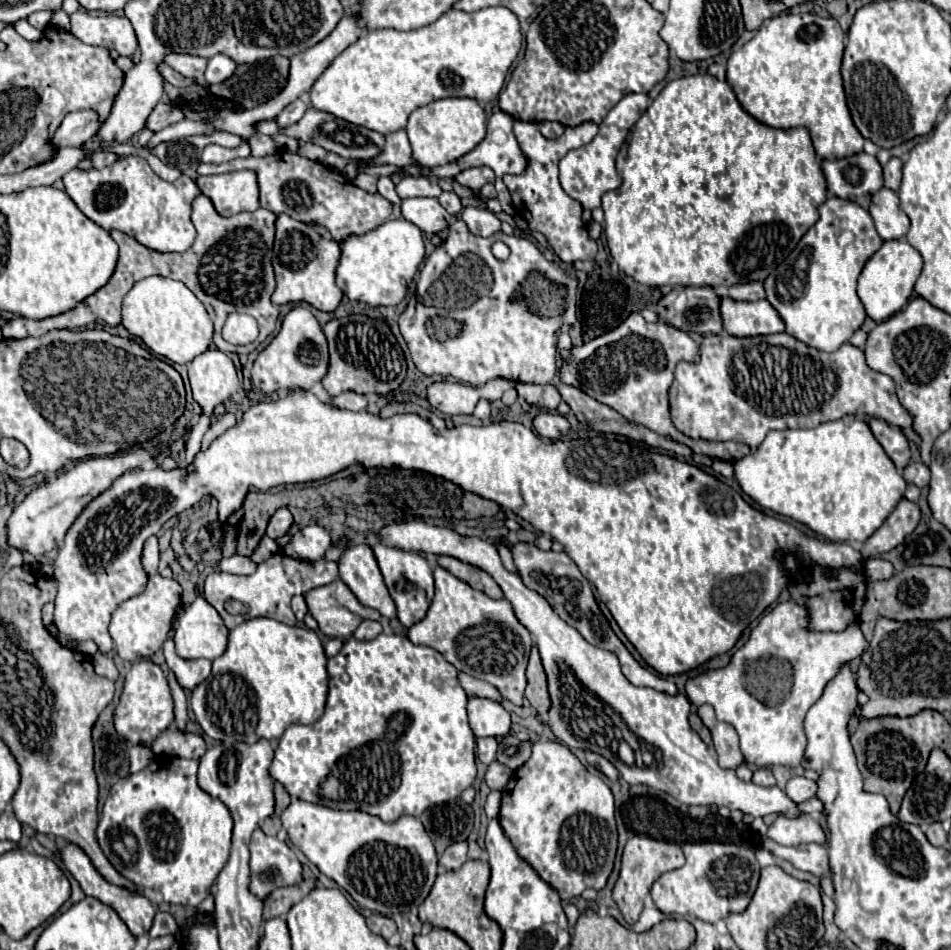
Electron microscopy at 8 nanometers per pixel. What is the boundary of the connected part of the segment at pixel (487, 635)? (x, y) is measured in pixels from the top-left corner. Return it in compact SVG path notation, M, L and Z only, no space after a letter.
M440 566L434 568L434 580L436 596L424 620L408 630L408 638L414 644L432 646L460 672L490 682L506 700L522 706L532 636L514 616L510 602L506 598L488 598L484 592L470 588L466 582L448 574L448 570Z

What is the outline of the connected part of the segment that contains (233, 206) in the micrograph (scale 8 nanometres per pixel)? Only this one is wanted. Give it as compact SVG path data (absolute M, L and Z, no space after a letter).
M250 170L198 176L196 180L200 192L208 196L220 216L234 216L244 210L256 210L258 204L258 184L256 174Z

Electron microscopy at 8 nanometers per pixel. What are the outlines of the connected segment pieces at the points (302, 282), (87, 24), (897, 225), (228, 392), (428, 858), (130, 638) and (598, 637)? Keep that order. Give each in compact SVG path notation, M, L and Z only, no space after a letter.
M278 214L276 240L274 240L274 272L276 290L272 294L274 304L308 302L322 312L334 312L340 304L342 290L336 286L336 268L340 262L340 246L334 240L324 240L314 228Z
M78 10L70 14L70 32L80 38L84 44L106 46L116 50L120 56L132 56L138 42L134 28L126 16L116 14L88 14Z
M880 188L872 196L870 216L872 216L876 232L880 234L882 240L902 238L908 232L910 220L904 214L904 210L900 208L898 194L894 190L890 190L890 188Z
M216 348L200 354L198 358L194 358L190 364L188 364L188 376L190 376L190 386L192 386L192 394L194 394L194 400L200 404L202 408L202 416L200 416L200 422L192 428L192 434L190 434L190 440L186 444L186 450L184 450L184 460L182 460L182 468L188 468L196 454L200 452L200 440L204 436L204 430L210 426L210 418L214 414L214 408L218 404L222 404L224 400L228 400L230 396L236 394L238 390L238 374L236 374L236 366L232 362L232 358Z
M292 800L282 812L282 826L290 842L300 848L322 874L344 888L360 908L380 912L388 918L416 910L436 880L434 844L418 818L400 818L400 822L384 824L380 818L360 810L342 812Z
M154 574L148 578L148 586L142 594L118 606L118 610L112 614L110 636L122 660L134 662L138 658L150 658L162 648L166 634L170 630L170 622L176 612L176 606L180 604L180 596L182 596L182 588L174 578L162 578L160 574Z
M518 542L512 546L512 554L514 554L514 564L524 580L524 584L530 588L530 590L536 590L540 592L548 602L550 606L556 610L556 614L566 622L570 624L572 628L576 628L590 644L598 646L598 648L604 648L604 650L610 650L618 656L620 660L620 666L622 666L622 672L624 676L634 684L634 686L650 686L658 692L664 692L664 694L670 694L670 696L676 696L678 694L678 688L666 680L666 678L658 678L658 674L642 668L634 658L632 654L626 650L626 646L618 640L618 636L612 632L608 620L604 618L602 610L598 608L596 604L596 598L594 598L594 592L592 592L592 586L590 582L582 576L582 572L578 570L578 566L570 560L568 554L564 552L542 552L540 548L536 548L534 544L524 544L524 542Z

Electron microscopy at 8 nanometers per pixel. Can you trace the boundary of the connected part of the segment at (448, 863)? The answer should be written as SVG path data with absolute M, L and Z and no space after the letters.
M456 842L448 846L446 852L440 856L440 864L446 870L460 870L460 866L466 862L466 850L468 850L466 842Z

